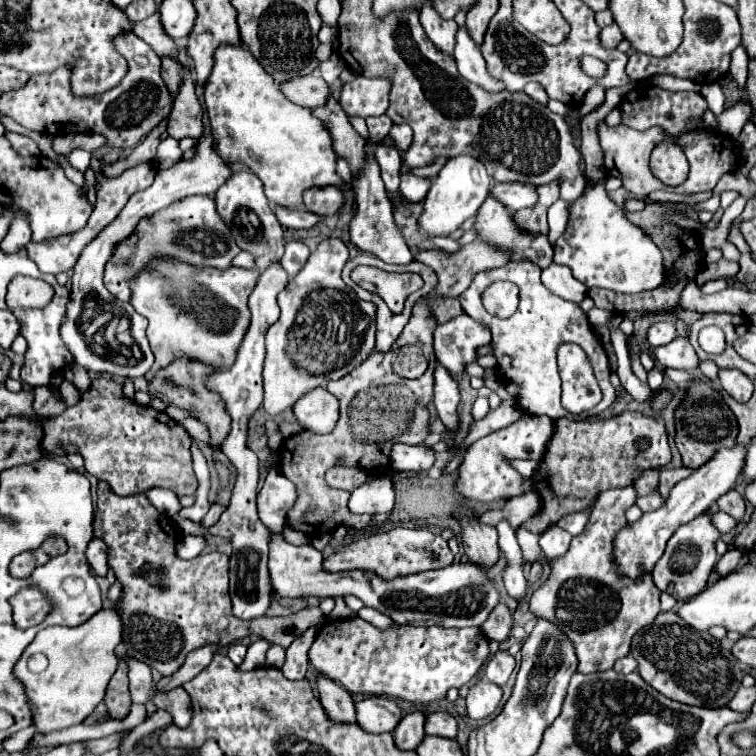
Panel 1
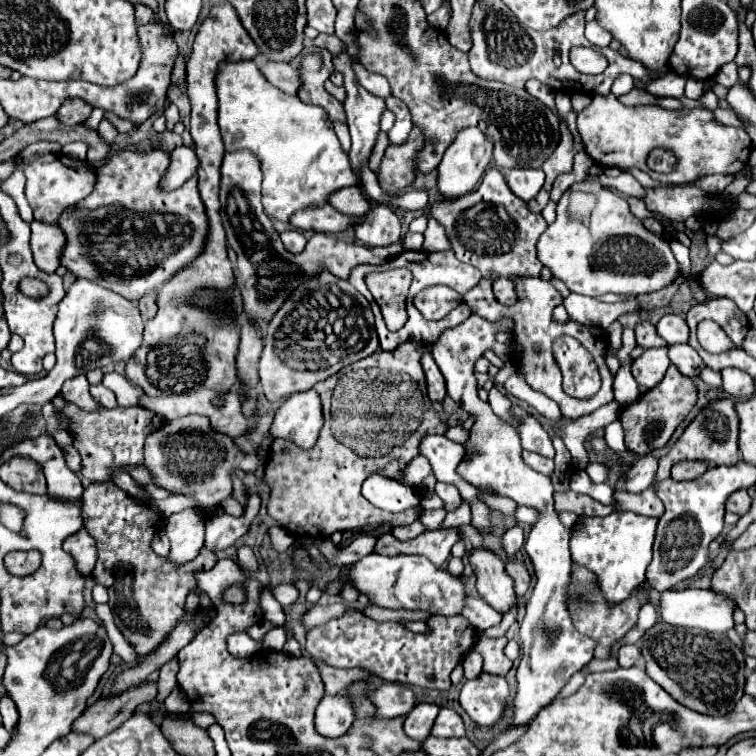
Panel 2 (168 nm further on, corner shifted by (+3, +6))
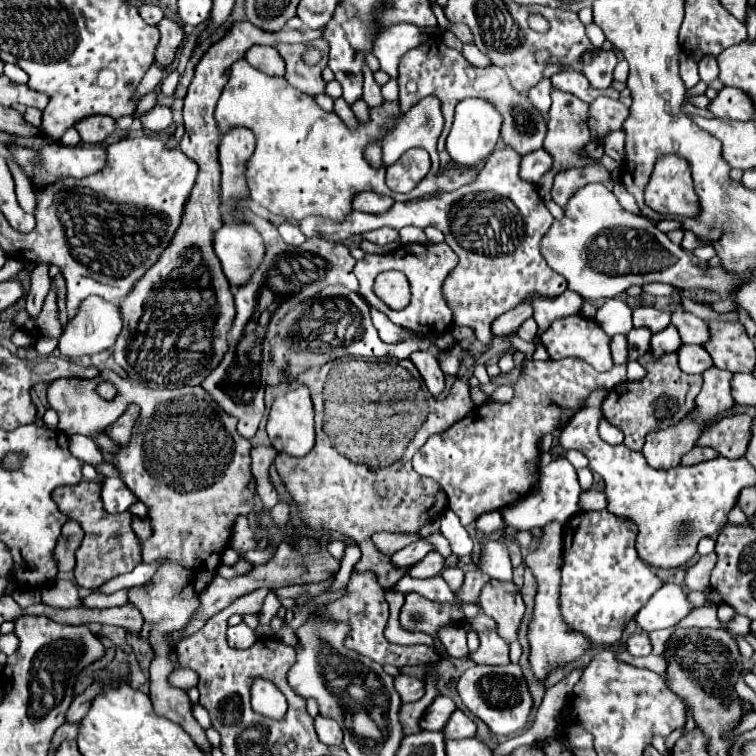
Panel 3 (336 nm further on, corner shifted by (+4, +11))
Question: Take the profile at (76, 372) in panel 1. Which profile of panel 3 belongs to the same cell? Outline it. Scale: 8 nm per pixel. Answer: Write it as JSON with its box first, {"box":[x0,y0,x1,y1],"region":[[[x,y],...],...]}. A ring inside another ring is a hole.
{"box":[47,369,253,753],"region":[[[103,369],[97,379],[55,379],[49,385],[47,401],[59,415],[59,431],[83,435],[105,431],[127,409],[129,401],[141,407],[131,443],[121,447],[117,455],[103,453],[109,463],[119,467],[125,485],[149,507],[153,535],[143,541],[143,561],[165,559],[153,577],[153,589],[147,593],[141,587],[131,587],[129,601],[135,603],[145,621],[153,623],[149,643],[153,647],[151,701],[155,713],[181,725],[203,753],[211,753],[211,743],[205,729],[193,717],[187,693],[167,683],[169,673],[177,665],[169,659],[173,649],[167,647],[165,637],[181,631],[191,619],[199,607],[199,593],[217,573],[235,519],[253,511],[253,493],[249,489],[251,443],[237,433],[235,417],[221,411],[201,387],[163,391],[133,387],[129,379]],[[101,383],[113,383],[117,395],[109,401],[103,399],[97,393],[97,385]]]}

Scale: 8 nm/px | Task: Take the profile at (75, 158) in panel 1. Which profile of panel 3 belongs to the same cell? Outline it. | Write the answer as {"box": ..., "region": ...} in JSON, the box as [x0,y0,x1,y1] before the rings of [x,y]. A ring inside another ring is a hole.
{"box":[133,65,163,101],"region":[[[151,65],[151,69],[145,73],[145,79],[137,85],[135,93],[133,93],[133,101],[139,101],[143,95],[151,93],[151,89],[155,89],[163,79],[163,69],[159,69],[157,65]]]}

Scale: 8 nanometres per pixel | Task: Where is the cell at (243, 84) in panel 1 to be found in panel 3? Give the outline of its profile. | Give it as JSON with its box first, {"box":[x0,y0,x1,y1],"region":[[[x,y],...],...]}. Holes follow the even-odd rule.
{"box":[215,59,477,221],"region":[[[239,59],[235,65],[231,65],[229,81],[215,109],[215,119],[221,133],[227,133],[227,129],[235,125],[243,125],[255,133],[257,147],[247,163],[245,173],[251,199],[269,209],[273,215],[295,221],[309,215],[341,221],[351,211],[351,199],[359,191],[375,191],[389,195],[395,201],[411,201],[415,197],[459,189],[477,175],[477,169],[449,169],[439,173],[437,139],[443,129],[443,117],[435,97],[421,99],[407,113],[401,113],[399,103],[385,101],[381,109],[371,109],[369,125],[359,125],[357,131],[351,131],[335,113],[323,111],[313,97],[299,93],[299,89],[287,85],[283,77],[267,77],[263,71],[251,67],[245,59]],[[391,121],[393,127],[387,131],[385,125]],[[375,141],[383,151],[383,165],[379,169],[371,167],[363,157],[365,147]],[[413,147],[421,147],[429,153],[431,169],[413,191],[393,193],[385,185],[385,171]]]}

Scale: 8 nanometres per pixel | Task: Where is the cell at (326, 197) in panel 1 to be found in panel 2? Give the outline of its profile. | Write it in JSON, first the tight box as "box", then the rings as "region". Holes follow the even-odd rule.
{"box":[330,186,370,216],"region":[[[360,186],[338,190],[332,196],[330,206],[334,206],[336,210],[340,210],[344,214],[352,214],[352,216],[364,216],[362,212],[370,210],[370,202],[368,202],[368,198]]]}

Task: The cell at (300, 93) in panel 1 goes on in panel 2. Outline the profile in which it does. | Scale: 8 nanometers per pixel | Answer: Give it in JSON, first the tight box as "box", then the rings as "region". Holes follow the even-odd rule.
{"box":[260,62,300,94],"region":[[[262,62],[260,72],[264,74],[264,78],[274,84],[276,88],[288,92],[288,94],[296,94],[296,86],[300,86],[298,80],[298,70],[288,64],[288,62]]]}

